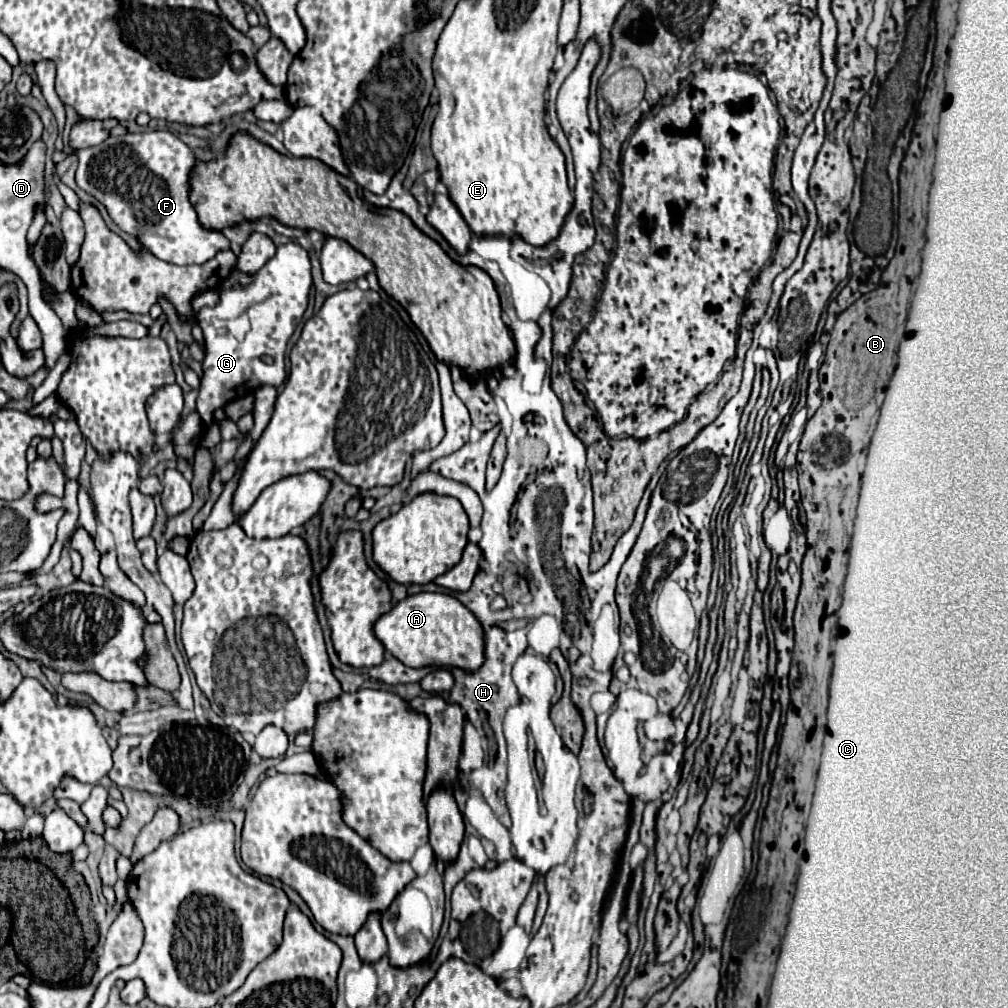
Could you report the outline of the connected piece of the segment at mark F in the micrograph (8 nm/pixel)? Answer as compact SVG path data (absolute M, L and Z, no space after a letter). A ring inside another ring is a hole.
M170 131L108 137L96 147L78 151L78 161L76 183L104 203L114 223L134 235L158 259L176 265L194 265L206 263L218 251L230 249L224 233L206 231L198 225L186 193L186 181L196 157Z

